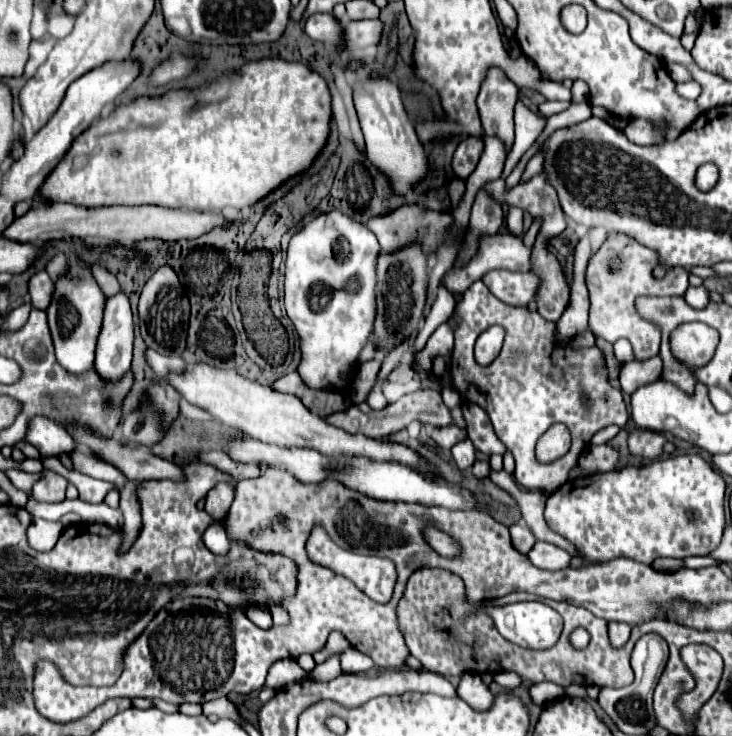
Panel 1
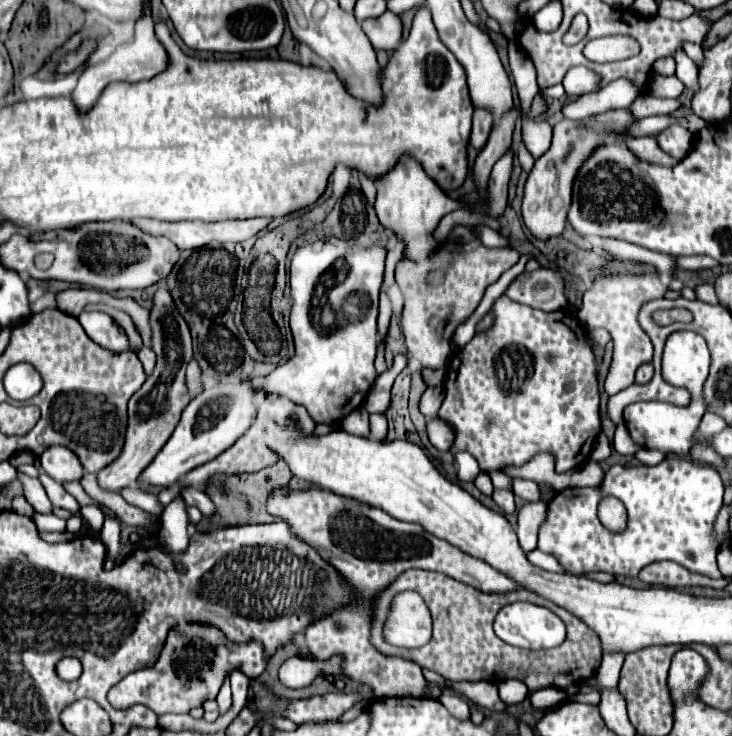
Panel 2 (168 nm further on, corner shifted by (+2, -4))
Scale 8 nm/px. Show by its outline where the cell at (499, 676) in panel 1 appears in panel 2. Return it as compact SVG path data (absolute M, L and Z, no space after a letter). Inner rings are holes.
M502 680L498 682L498 690L500 690L500 698L506 704L520 704L528 698L528 688L520 680Z

